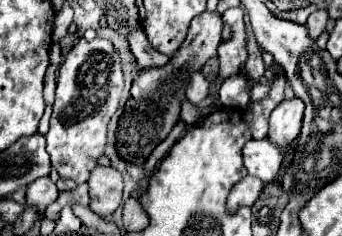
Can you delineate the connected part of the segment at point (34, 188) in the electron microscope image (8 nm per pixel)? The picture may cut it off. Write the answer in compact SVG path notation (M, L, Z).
M40 177L26 187L26 207L34 207L36 211L44 211L52 201L56 201L58 189L48 177Z

